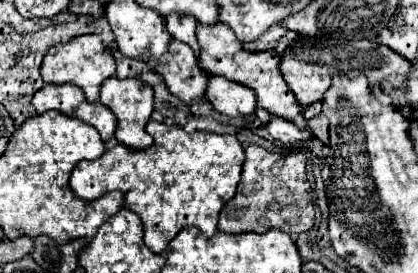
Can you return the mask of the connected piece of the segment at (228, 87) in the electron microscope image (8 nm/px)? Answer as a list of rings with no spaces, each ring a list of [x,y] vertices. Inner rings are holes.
[[[222,76],[210,78],[210,88],[206,88],[206,98],[218,112],[226,116],[254,114],[258,104],[256,94],[250,92],[250,88],[238,82],[230,82]]]

